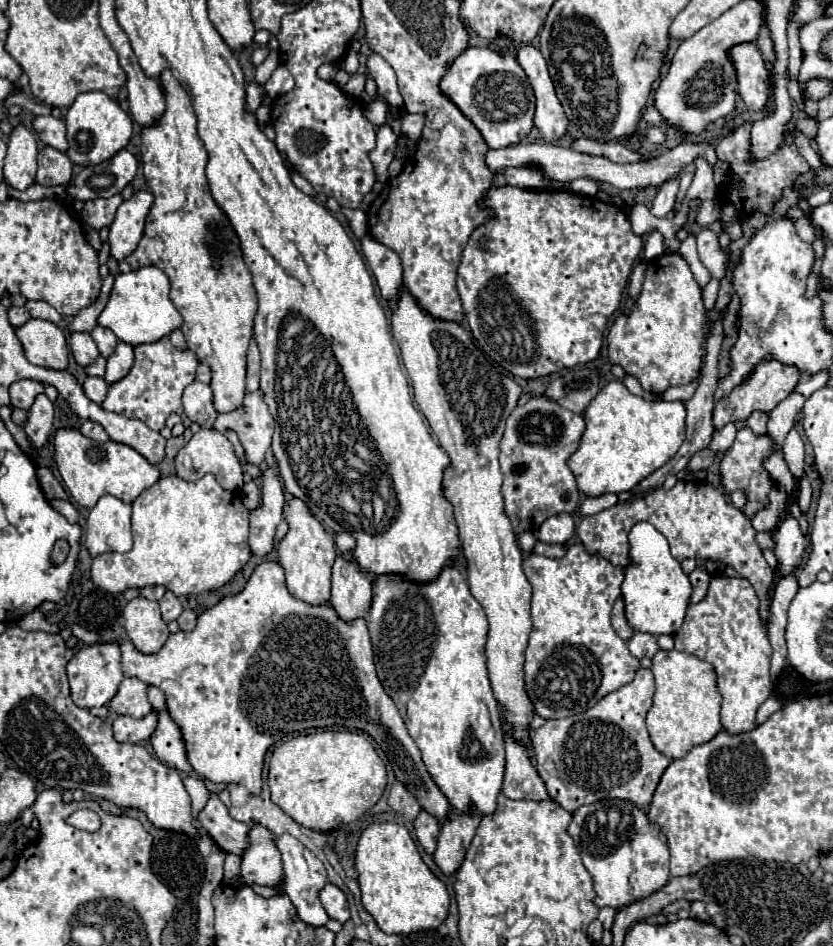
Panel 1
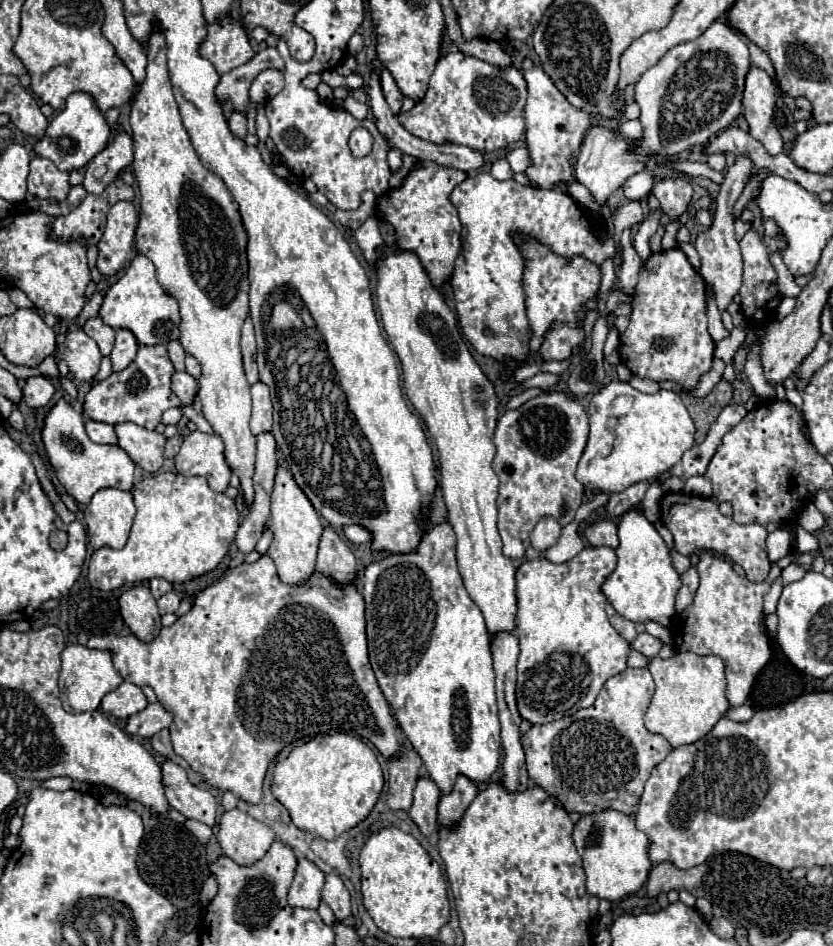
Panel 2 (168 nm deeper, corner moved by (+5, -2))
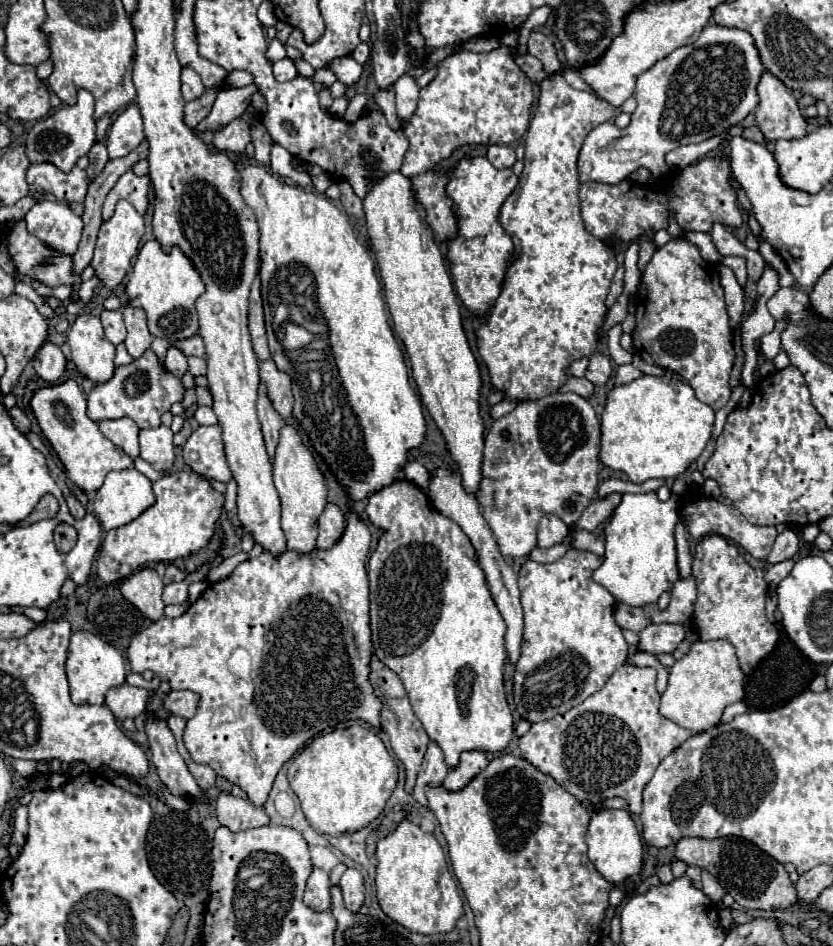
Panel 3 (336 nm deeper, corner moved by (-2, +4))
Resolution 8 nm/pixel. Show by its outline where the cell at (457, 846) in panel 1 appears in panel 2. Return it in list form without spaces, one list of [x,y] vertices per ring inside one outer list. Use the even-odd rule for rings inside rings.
[[[460,774],[456,778],[452,792],[444,794],[440,798],[440,804],[438,804],[440,826],[452,826],[454,822],[458,822],[462,818],[464,810],[468,808],[468,804],[476,798],[476,794],[478,794],[478,786],[464,774]]]

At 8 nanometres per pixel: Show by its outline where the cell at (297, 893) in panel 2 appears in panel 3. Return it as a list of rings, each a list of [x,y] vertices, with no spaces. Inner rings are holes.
[[[313,868],[305,888],[305,904],[313,910],[329,910],[331,904],[329,888],[331,888],[329,874],[321,868]]]

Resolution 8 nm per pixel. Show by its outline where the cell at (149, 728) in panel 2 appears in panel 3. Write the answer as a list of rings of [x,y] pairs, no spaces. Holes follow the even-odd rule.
[[[181,690],[181,692],[169,692],[167,698],[163,700],[161,708],[169,714],[169,716],[181,716],[185,720],[189,720],[195,714],[197,708],[197,694],[189,692],[189,690]]]

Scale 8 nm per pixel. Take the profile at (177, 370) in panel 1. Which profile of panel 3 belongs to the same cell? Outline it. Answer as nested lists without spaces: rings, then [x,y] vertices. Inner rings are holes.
[[[149,348],[139,360],[127,366],[115,368],[111,380],[97,384],[87,398],[87,416],[95,422],[107,418],[131,418],[139,428],[157,428],[161,424],[161,414],[169,412],[175,402],[181,402],[185,388],[177,376],[167,372],[159,362],[155,352]]]

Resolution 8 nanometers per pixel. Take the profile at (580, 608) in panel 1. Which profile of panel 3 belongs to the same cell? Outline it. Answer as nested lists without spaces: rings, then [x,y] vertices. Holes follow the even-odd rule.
[[[571,548],[553,564],[527,560],[519,570],[517,582],[525,612],[525,632],[513,686],[517,712],[529,722],[549,720],[581,704],[601,690],[607,678],[627,662],[629,646],[613,618],[615,598],[591,580],[601,562],[603,556]]]

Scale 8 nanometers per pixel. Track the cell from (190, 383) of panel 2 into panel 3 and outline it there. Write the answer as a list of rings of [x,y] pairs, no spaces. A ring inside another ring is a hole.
[[[169,348],[167,352],[167,358],[165,358],[165,366],[169,372],[173,372],[177,378],[183,378],[185,372],[189,370],[189,364],[187,364],[187,356],[183,352],[179,352],[177,348]]]

